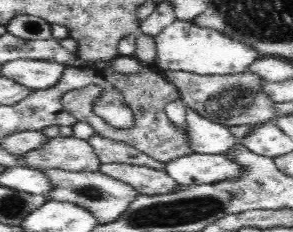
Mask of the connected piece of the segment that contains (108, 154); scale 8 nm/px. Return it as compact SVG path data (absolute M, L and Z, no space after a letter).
M97 133L89 138L89 144L93 147L94 153L103 164L123 162L135 166L148 166L149 168L165 171L165 163L151 158L147 153L142 153L134 146L126 142L117 142L105 138Z

